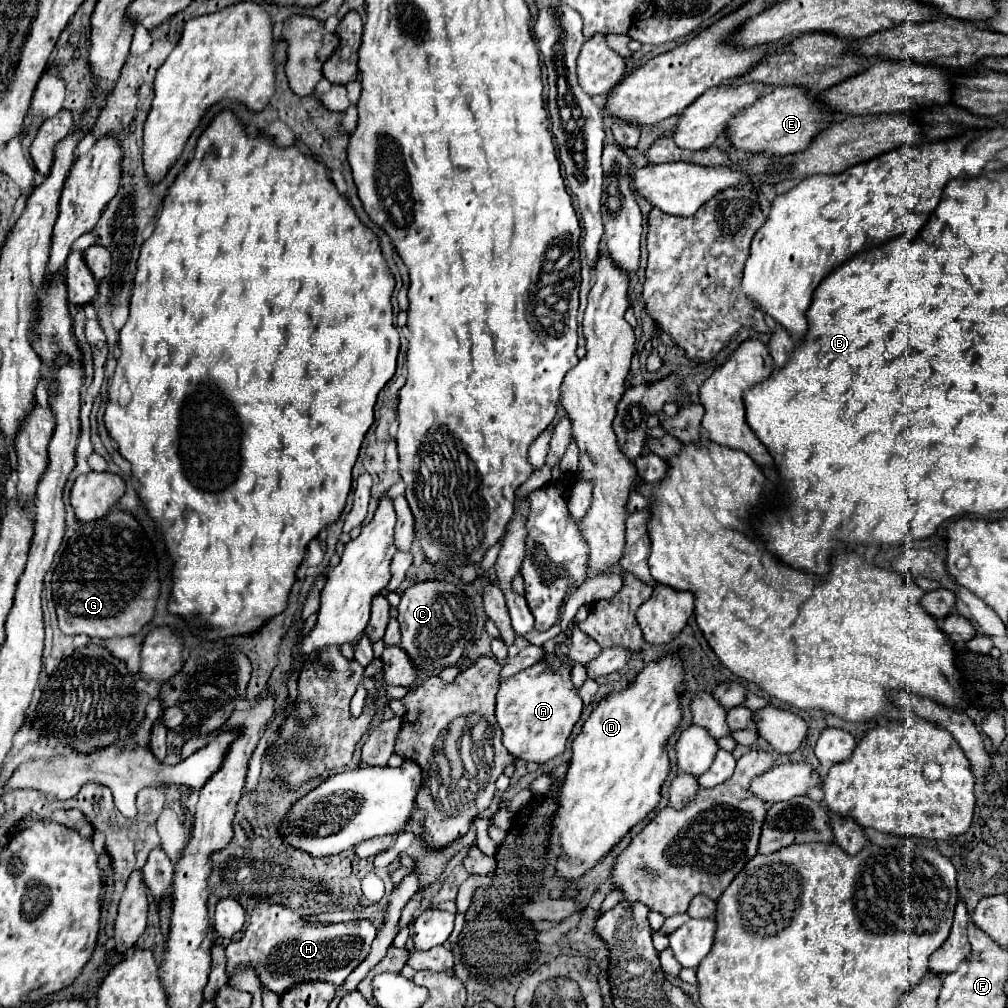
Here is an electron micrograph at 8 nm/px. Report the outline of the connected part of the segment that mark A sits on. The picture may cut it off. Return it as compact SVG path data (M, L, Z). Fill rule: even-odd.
M546 654L538 664L502 680L496 694L496 722L502 728L502 742L516 758L544 764L564 752L582 706L570 680L570 668L560 658Z

